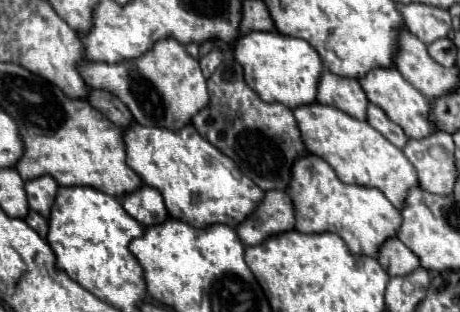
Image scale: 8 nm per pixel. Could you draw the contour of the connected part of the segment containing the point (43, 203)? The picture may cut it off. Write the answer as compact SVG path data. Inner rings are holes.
M40 176L40 178L28 180L24 184L24 190L26 190L26 196L28 196L28 206L34 212L48 218L54 196L56 196L56 190L58 190L56 180L52 176Z

